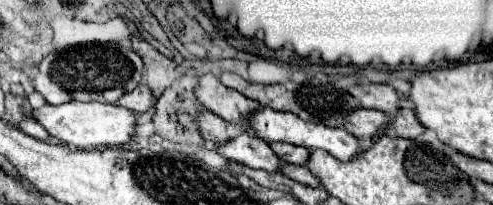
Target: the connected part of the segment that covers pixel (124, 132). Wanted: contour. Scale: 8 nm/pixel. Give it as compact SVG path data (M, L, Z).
M65 102L59 106L45 104L31 112L31 116L49 132L49 136L57 138L63 144L77 146L81 150L103 150L129 144L135 128L135 112L127 108L117 108L115 104L101 104L101 102Z

